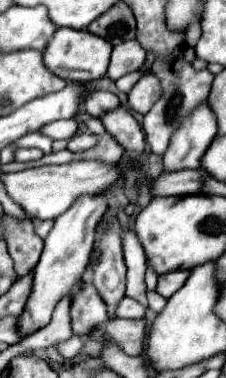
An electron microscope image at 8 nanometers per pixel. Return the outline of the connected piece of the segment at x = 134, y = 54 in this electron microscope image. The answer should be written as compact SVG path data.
M125 41L113 49L107 77L111 81L117 81L127 73L141 71L143 63L145 63L145 49L137 41Z

